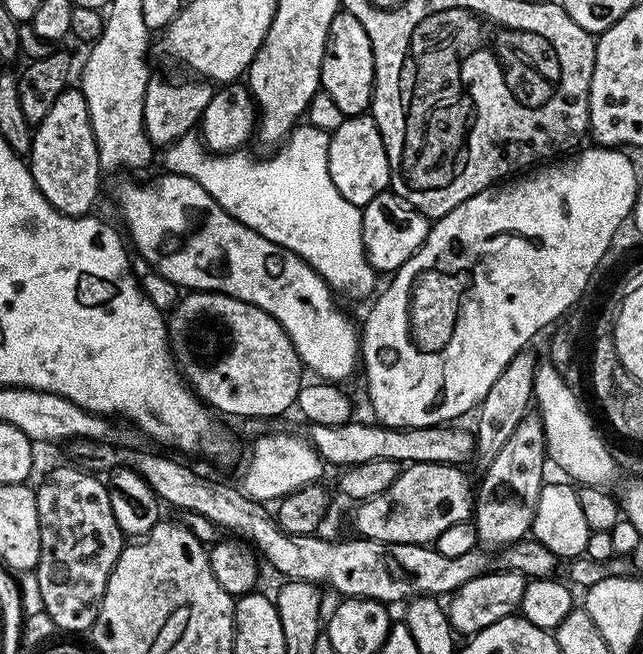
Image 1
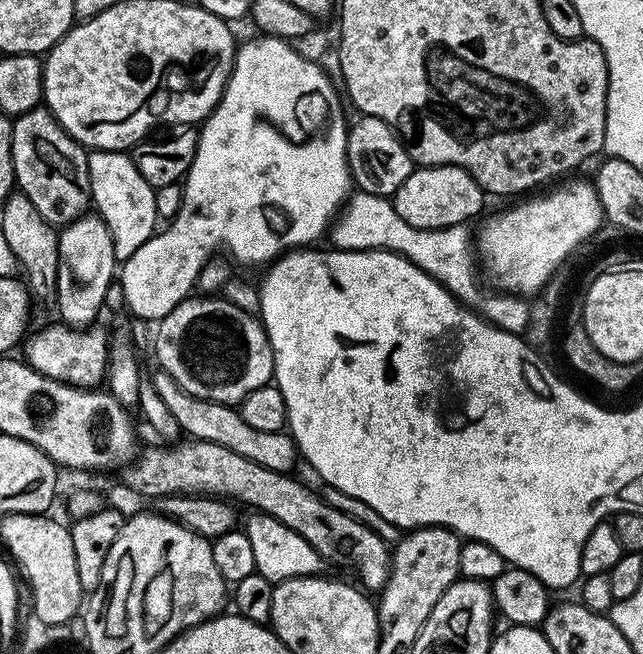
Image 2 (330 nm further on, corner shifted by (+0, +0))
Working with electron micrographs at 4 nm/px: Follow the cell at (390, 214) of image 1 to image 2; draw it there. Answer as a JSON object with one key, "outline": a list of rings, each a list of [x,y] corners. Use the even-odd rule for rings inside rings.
{"outline":[[[434,164],[417,167],[398,186],[394,203],[398,214],[402,214],[410,226],[418,226],[422,230],[438,230],[451,224],[472,222],[472,219],[484,208],[486,193],[478,186],[478,182],[466,170],[449,164]]]}

